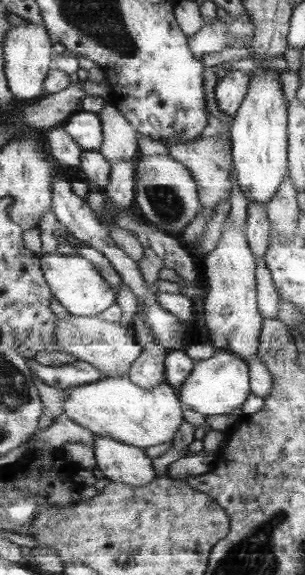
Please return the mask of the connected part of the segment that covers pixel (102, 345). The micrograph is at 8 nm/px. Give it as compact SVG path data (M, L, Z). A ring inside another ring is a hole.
M75 316L67 320L59 320L56 340L60 347L59 353L67 353L92 363L104 375L127 376L132 364L142 355L142 345L138 342L135 327L103 321L97 316Z

